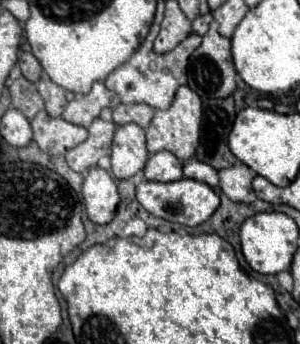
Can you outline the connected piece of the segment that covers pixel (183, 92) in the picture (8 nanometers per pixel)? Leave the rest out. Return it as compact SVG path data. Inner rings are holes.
M181 86L175 94L173 104L167 110L155 112L151 126L145 130L145 134L147 134L147 150L151 154L169 150L183 162L195 158L199 146L199 134L201 134L201 98L189 86Z

